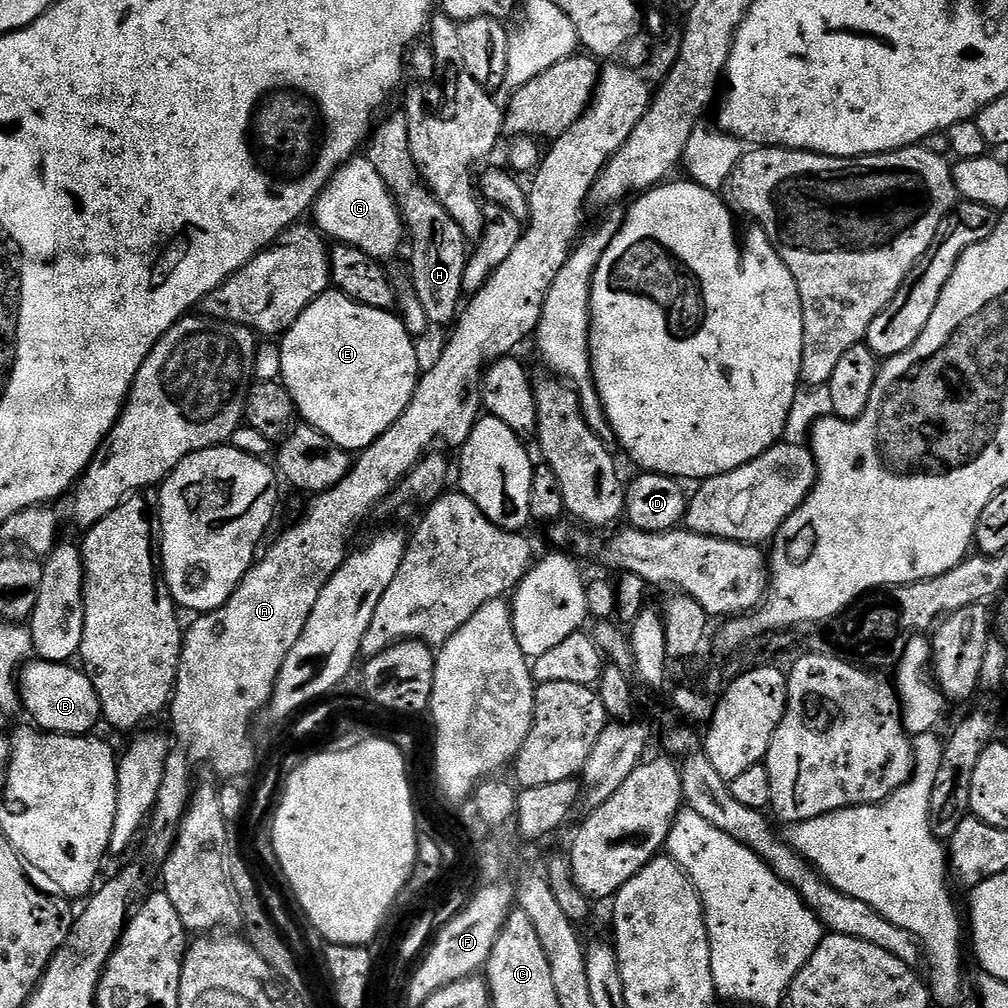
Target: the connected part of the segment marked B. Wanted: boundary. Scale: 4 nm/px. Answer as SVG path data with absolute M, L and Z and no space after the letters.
M34 660L27 663L19 673L18 687L21 705L41 731L54 732L64 736L89 735L95 731L103 712L98 702L97 691L86 672L74 669L70 664L46 663Z

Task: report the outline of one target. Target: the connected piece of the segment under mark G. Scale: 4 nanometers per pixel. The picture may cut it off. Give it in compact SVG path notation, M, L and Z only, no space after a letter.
M357 154L343 164L341 168L332 175L331 182L324 187L320 197L314 205L314 224L325 237L333 241L349 244L358 250L365 252L367 256L372 256L375 260L388 262L388 259L400 248L400 243L405 243L406 229L404 221L400 219L400 209L396 206L391 192L389 192L386 182L382 182L382 177L378 175L378 170L370 166L367 155Z

